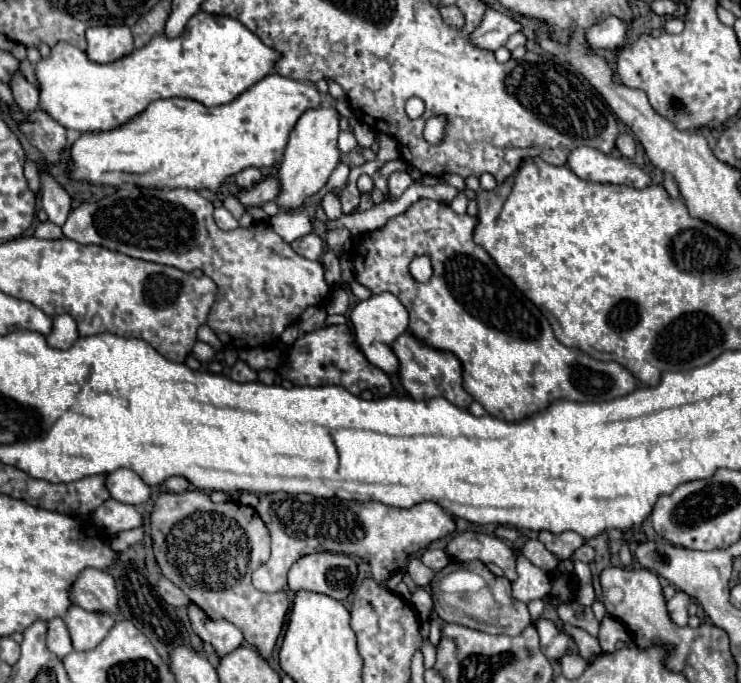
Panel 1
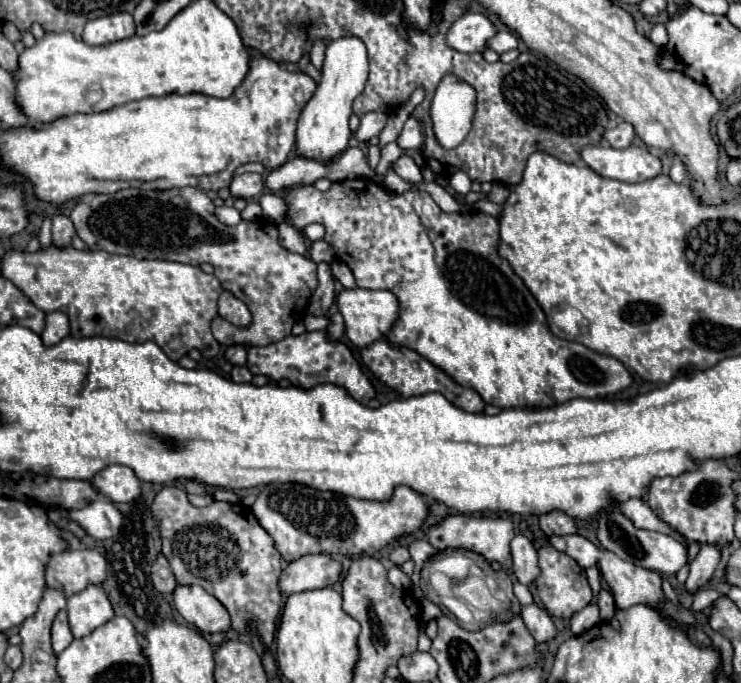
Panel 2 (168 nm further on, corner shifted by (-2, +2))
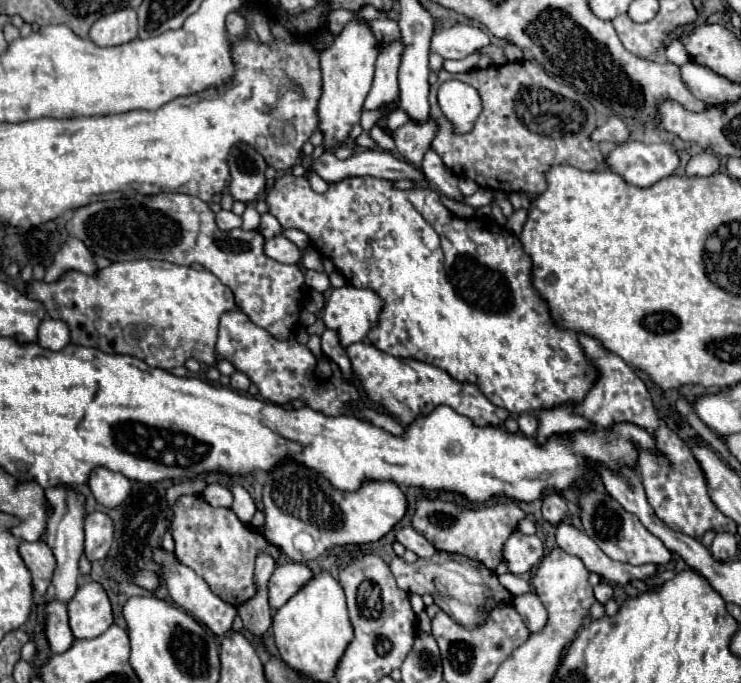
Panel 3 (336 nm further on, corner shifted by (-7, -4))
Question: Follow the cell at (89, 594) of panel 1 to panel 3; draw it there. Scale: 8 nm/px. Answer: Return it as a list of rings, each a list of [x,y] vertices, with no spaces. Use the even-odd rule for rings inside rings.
[[[19,541],[19,555],[25,561],[27,569],[31,571],[33,595],[35,595],[35,601],[39,603],[39,599],[45,595],[51,583],[51,575],[55,569],[55,557],[51,555],[51,549],[43,541],[35,541],[35,543]]]

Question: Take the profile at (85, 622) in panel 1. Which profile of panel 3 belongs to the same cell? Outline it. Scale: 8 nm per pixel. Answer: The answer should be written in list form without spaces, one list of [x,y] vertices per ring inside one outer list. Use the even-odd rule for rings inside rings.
[[[95,581],[81,585],[73,599],[67,603],[67,609],[69,625],[73,637],[77,639],[93,639],[107,631],[109,625],[113,625],[109,597]]]

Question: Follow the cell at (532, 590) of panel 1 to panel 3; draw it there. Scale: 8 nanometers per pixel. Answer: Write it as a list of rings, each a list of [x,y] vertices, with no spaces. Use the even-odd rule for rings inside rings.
[[[513,531],[503,547],[503,561],[513,575],[529,573],[543,557],[543,543],[537,535]]]

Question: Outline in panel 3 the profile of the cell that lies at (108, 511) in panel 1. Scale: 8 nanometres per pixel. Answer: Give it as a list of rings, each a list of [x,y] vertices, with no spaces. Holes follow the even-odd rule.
[[[89,513],[85,517],[85,557],[93,563],[103,559],[113,541],[113,523],[105,513]]]

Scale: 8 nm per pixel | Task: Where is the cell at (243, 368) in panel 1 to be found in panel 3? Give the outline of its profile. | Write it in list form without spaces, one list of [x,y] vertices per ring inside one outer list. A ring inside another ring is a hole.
[[[235,371],[235,373],[231,375],[231,387],[233,387],[235,391],[239,391],[239,393],[245,393],[245,391],[249,389],[249,385],[251,385],[251,381],[249,381],[249,377],[247,377],[245,373],[241,373],[241,371]]]

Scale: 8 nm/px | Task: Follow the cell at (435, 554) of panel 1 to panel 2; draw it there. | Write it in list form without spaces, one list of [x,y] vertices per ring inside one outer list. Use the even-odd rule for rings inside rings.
[[[414,541],[414,543],[410,545],[410,555],[412,555],[412,561],[414,561],[416,569],[422,569],[422,565],[424,565],[428,559],[436,557],[438,551],[436,551],[428,541]]]

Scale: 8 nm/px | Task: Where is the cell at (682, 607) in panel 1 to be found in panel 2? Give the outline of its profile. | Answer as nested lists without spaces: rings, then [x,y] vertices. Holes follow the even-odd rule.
[[[702,545],[700,553],[690,563],[690,575],[684,583],[684,589],[688,593],[696,593],[702,585],[706,585],[714,573],[718,561],[720,561],[720,551],[716,549],[716,545]]]

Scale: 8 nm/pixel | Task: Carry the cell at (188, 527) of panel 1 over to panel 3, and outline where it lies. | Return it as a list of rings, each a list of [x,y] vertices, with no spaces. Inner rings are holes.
[[[183,495],[177,499],[175,519],[171,531],[175,539],[175,555],[181,563],[187,563],[199,577],[207,581],[211,591],[231,605],[241,605],[255,595],[253,563],[259,551],[267,551],[275,559],[279,549],[251,527],[245,527],[231,509],[211,507],[199,495]]]

